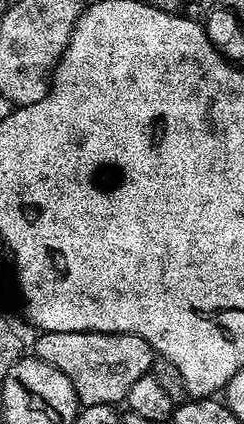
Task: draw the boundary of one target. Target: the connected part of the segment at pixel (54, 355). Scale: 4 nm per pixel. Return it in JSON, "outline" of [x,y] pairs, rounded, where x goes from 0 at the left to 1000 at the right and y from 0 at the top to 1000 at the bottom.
{"outline":[[[176,781],[152,795],[160,800],[139,809],[135,844],[246,870],[246,880],[279,889],[336,960],[430,950],[496,953],[553,899],[574,899],[574,889],[590,889],[627,868],[639,844],[639,833],[615,821],[607,804],[553,790],[389,781],[328,785]]]}

